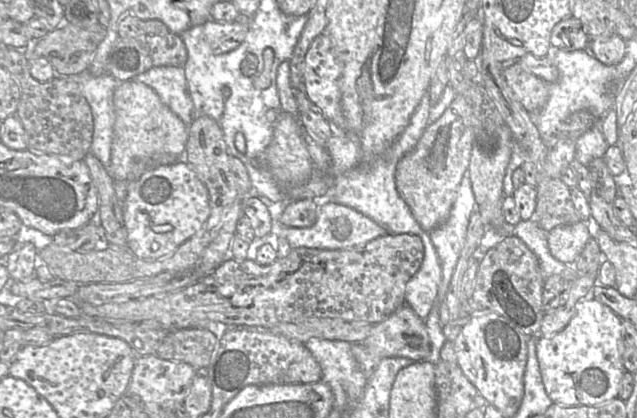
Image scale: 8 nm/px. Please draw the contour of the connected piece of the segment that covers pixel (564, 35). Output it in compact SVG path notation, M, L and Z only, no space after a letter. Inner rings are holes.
M573 16L556 24L550 38L552 48L565 51L585 50L590 41L582 22Z

